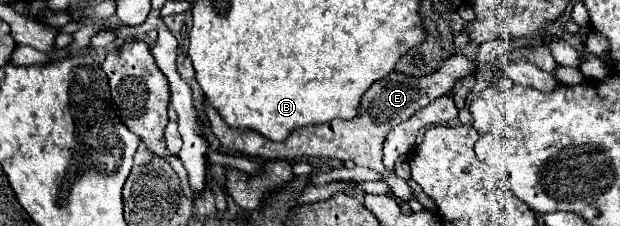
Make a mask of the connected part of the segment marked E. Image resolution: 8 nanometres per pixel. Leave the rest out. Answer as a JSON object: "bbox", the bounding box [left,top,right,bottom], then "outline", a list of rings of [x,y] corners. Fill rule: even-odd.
{"bbox":[205,54,477,202],"outline":[[[463,54],[459,56],[451,56],[449,60],[445,60],[441,64],[441,68],[431,74],[431,76],[423,76],[423,78],[411,78],[405,74],[397,74],[391,72],[389,76],[385,76],[381,82],[375,82],[363,96],[361,102],[361,116],[345,122],[345,120],[333,120],[321,126],[307,126],[301,128],[297,132],[293,132],[289,138],[285,138],[283,142],[271,142],[261,138],[257,132],[253,130],[237,130],[237,128],[229,128],[221,116],[217,116],[217,112],[213,112],[213,108],[209,110],[209,106],[205,104],[205,112],[211,120],[211,128],[213,134],[219,138],[223,150],[237,150],[237,152],[245,152],[247,156],[259,156],[259,158],[267,158],[267,160],[295,160],[301,156],[319,156],[319,158],[337,158],[343,162],[353,162],[357,166],[365,166],[365,168],[373,168],[377,172],[385,174],[385,182],[391,186],[393,196],[409,202],[413,200],[413,192],[409,188],[409,184],[405,180],[401,180],[399,176],[395,176],[395,172],[385,172],[385,166],[381,162],[383,158],[383,142],[387,138],[387,134],[401,122],[409,120],[417,110],[425,108],[427,104],[431,104],[435,98],[447,94],[453,90],[455,82],[465,78],[465,76],[473,76],[477,72],[477,62],[465,58]]]}

